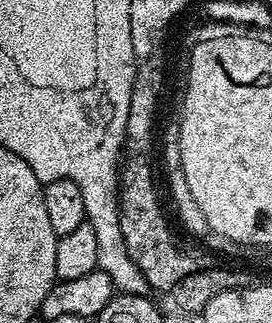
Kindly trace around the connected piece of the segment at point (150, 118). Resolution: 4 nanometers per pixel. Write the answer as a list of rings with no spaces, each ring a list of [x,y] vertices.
[[[142,62],[137,65],[134,74],[134,85],[132,86],[132,102],[128,102],[128,122],[126,123],[126,142],[124,145],[124,155],[120,160],[120,179],[118,182],[118,209],[120,210],[120,234],[124,234],[124,246],[128,246],[128,258],[132,258],[132,262],[136,262],[136,270],[140,270],[140,274],[144,274],[146,281],[150,283],[151,289],[156,293],[169,293],[176,286],[176,282],[180,282],[180,278],[188,278],[188,274],[196,274],[200,270],[211,267],[212,260],[210,256],[202,248],[196,245],[178,244],[176,237],[170,233],[170,224],[166,221],[166,216],[162,213],[162,204],[158,201],[158,196],[154,193],[154,172],[150,169],[150,143],[156,140],[156,132],[154,136],[154,111],[158,108],[158,91],[162,88],[162,68],[158,64],[150,64],[154,62]]]

